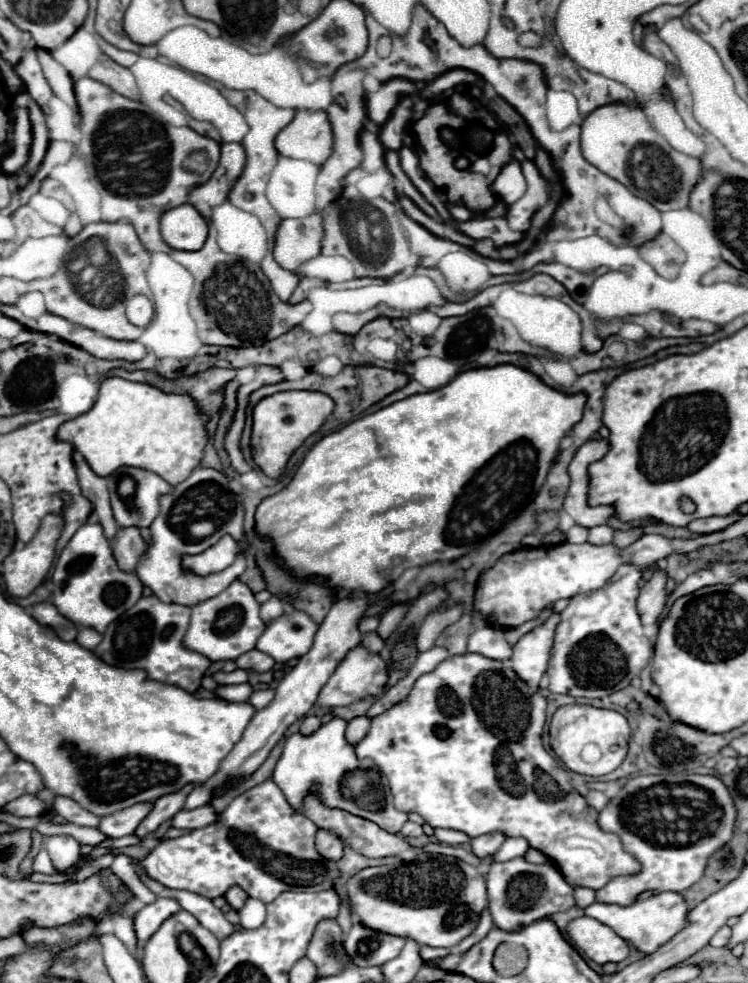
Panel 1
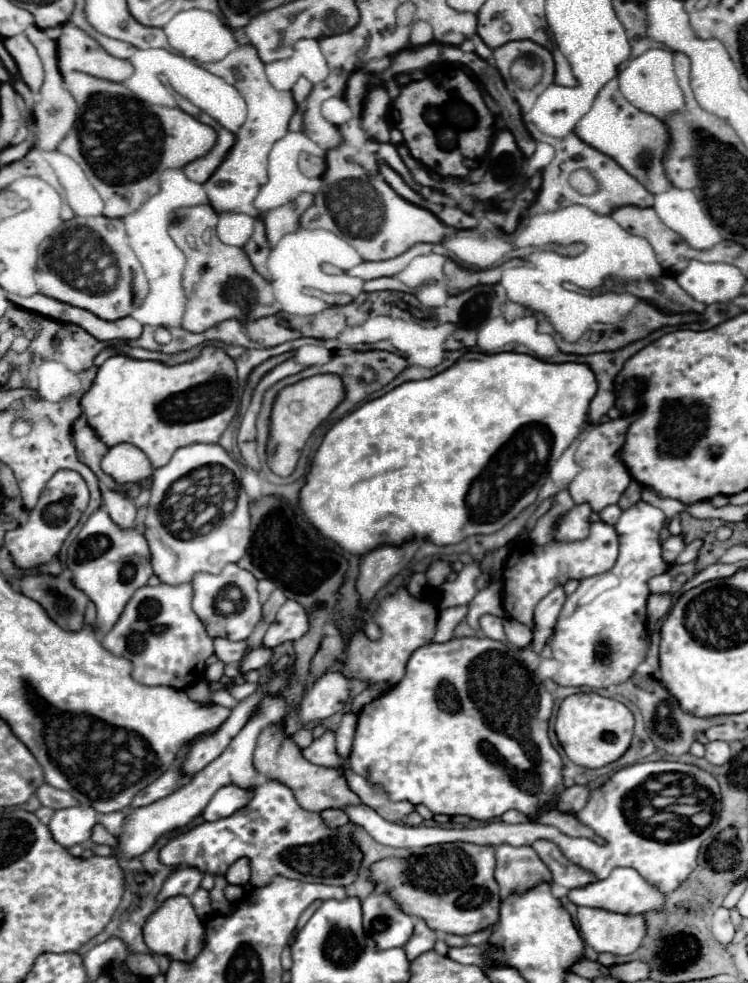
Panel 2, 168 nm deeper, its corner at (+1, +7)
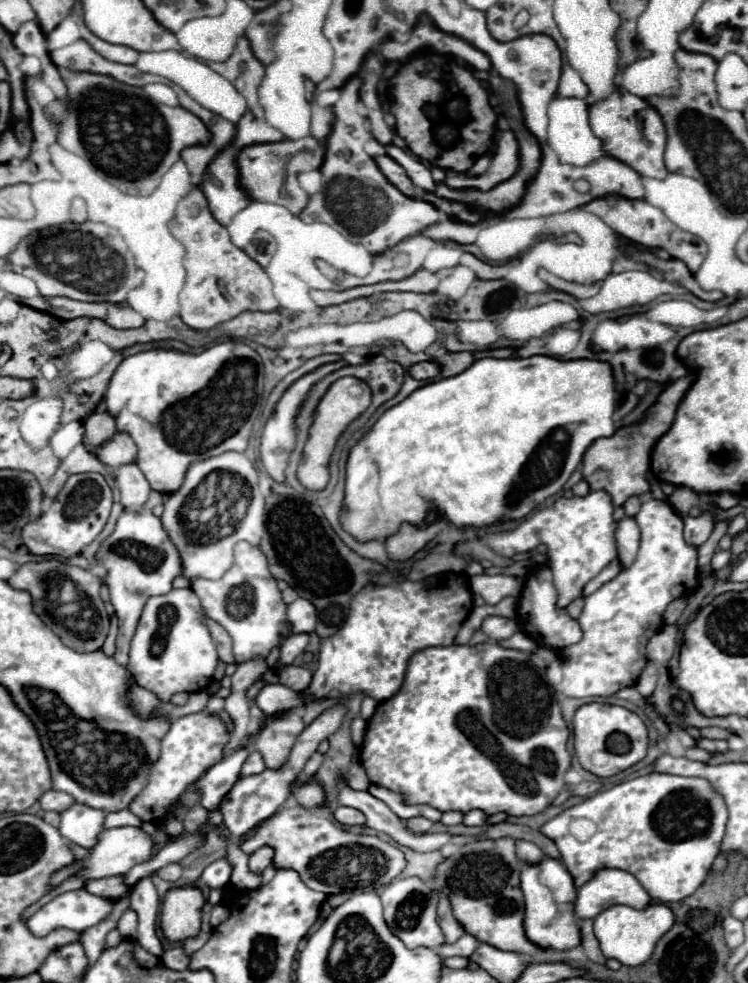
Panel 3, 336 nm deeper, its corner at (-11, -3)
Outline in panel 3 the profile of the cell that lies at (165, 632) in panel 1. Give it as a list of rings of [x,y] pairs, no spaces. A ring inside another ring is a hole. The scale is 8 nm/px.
[[[190,587],[150,597],[144,605],[128,653],[128,671],[134,675],[134,681],[164,703],[180,691],[196,693],[208,689],[218,665],[218,651],[204,621],[206,611]]]

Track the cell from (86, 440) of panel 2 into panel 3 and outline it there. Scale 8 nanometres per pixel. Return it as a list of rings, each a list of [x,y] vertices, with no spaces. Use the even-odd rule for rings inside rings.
[[[94,411],[92,415],[88,415],[88,419],[84,419],[84,429],[92,451],[98,451],[102,443],[108,443],[116,435],[116,423],[106,411]]]

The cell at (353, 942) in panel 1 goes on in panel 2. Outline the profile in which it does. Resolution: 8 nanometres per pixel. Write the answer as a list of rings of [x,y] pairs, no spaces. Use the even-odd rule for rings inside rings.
[[[372,891],[362,903],[364,931],[380,949],[402,947],[414,933],[414,917],[404,913],[386,891]]]

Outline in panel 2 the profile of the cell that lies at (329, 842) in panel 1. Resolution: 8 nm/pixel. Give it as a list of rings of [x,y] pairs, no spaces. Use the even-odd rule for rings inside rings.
[[[324,809],[320,815],[328,827],[342,827],[344,823],[348,823],[348,817],[342,809]]]

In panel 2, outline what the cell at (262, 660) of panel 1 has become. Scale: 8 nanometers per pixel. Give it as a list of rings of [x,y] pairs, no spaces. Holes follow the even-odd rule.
[[[222,637],[214,639],[214,653],[224,663],[236,663],[236,661],[240,661],[242,655],[244,655],[244,651],[246,651],[246,643],[244,641],[234,643],[234,641],[226,641]]]

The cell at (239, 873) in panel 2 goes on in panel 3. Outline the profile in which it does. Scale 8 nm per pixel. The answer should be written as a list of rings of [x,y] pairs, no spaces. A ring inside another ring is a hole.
[[[260,847],[258,851],[254,851],[254,855],[250,855],[250,865],[248,865],[250,871],[262,873],[266,867],[270,867],[272,855],[274,855],[274,851],[270,851],[270,847]]]

